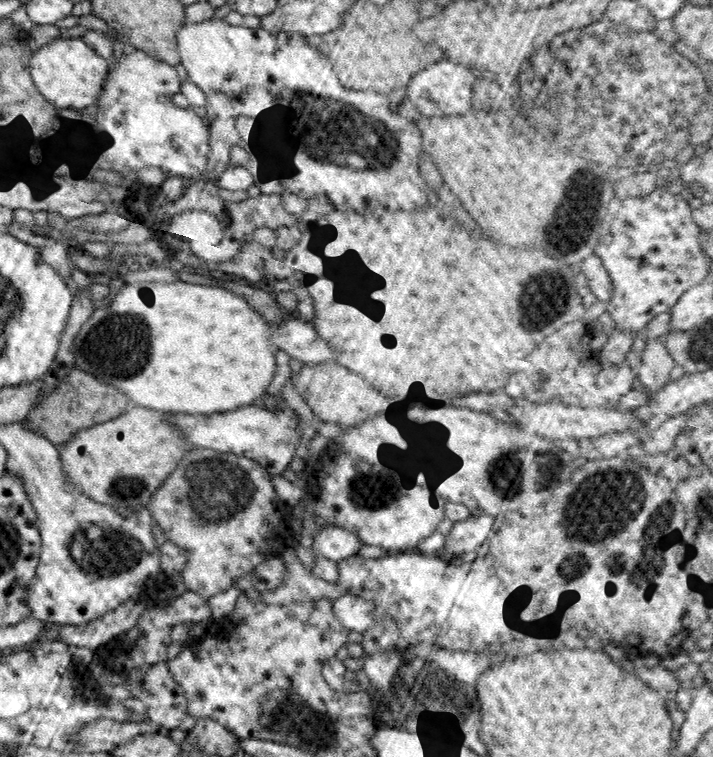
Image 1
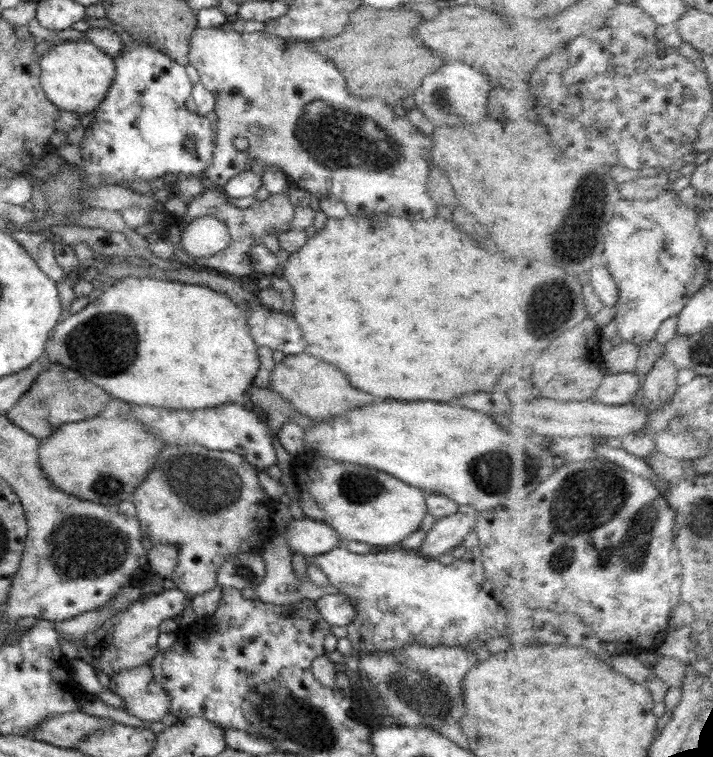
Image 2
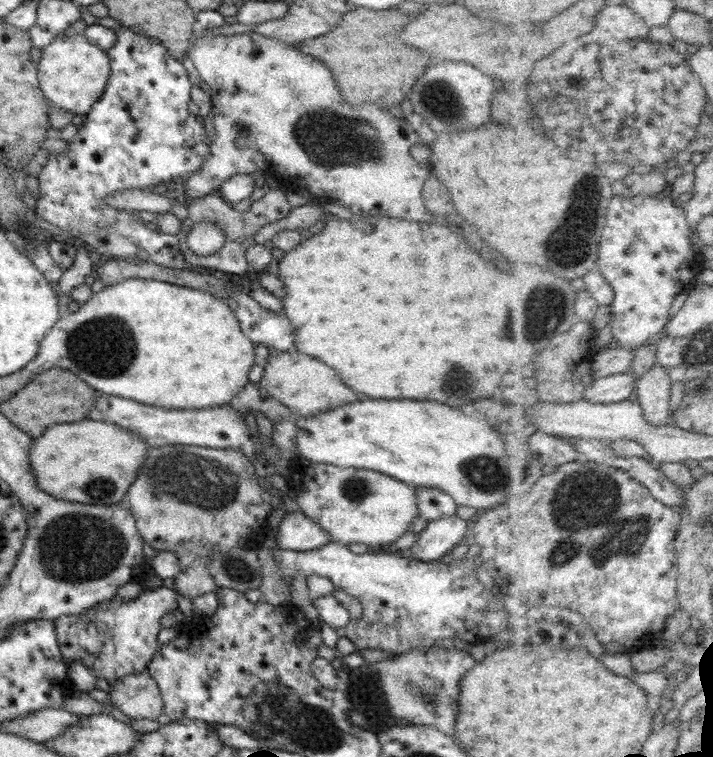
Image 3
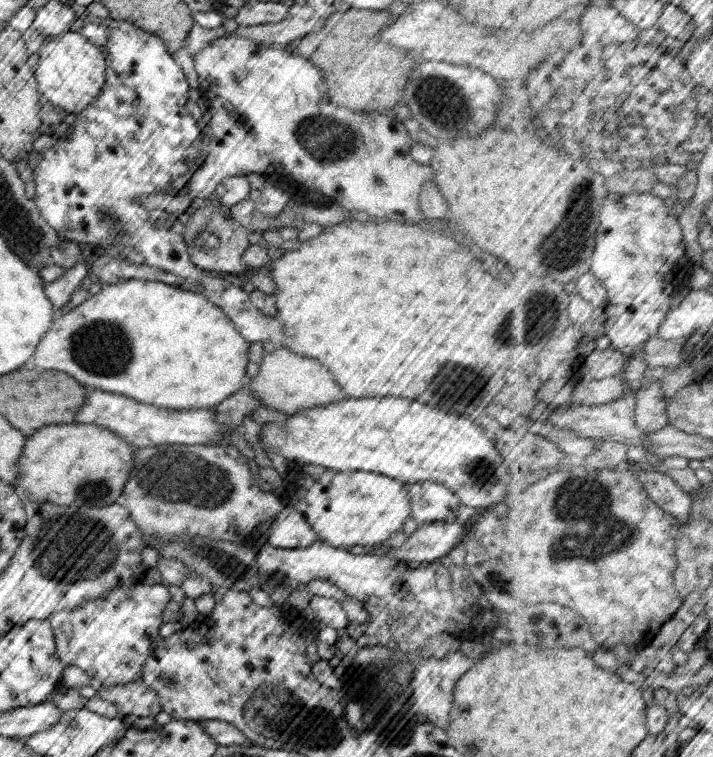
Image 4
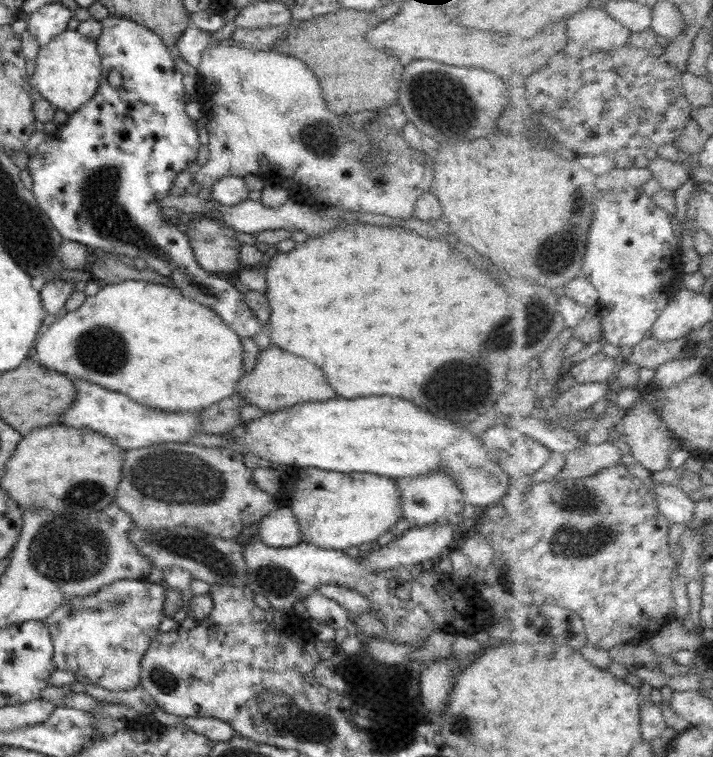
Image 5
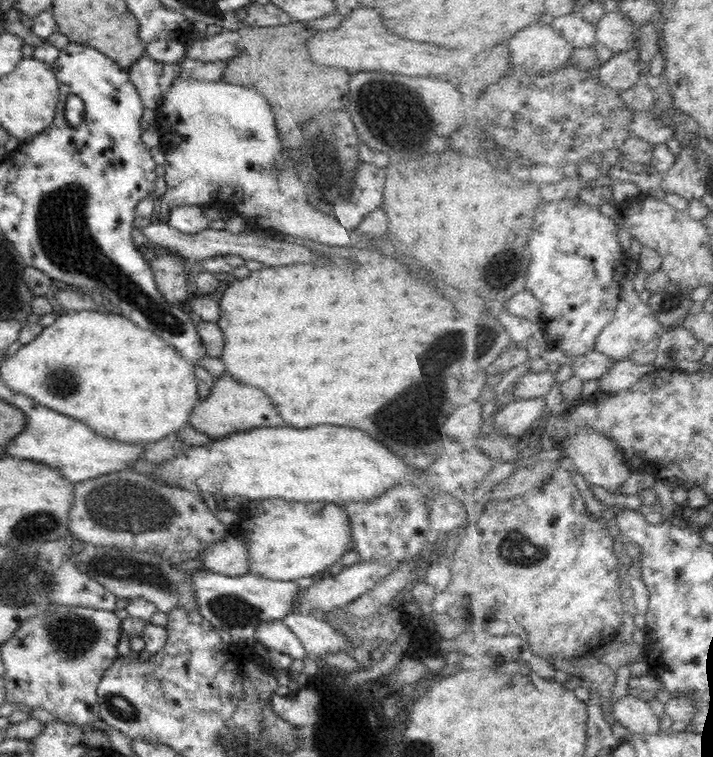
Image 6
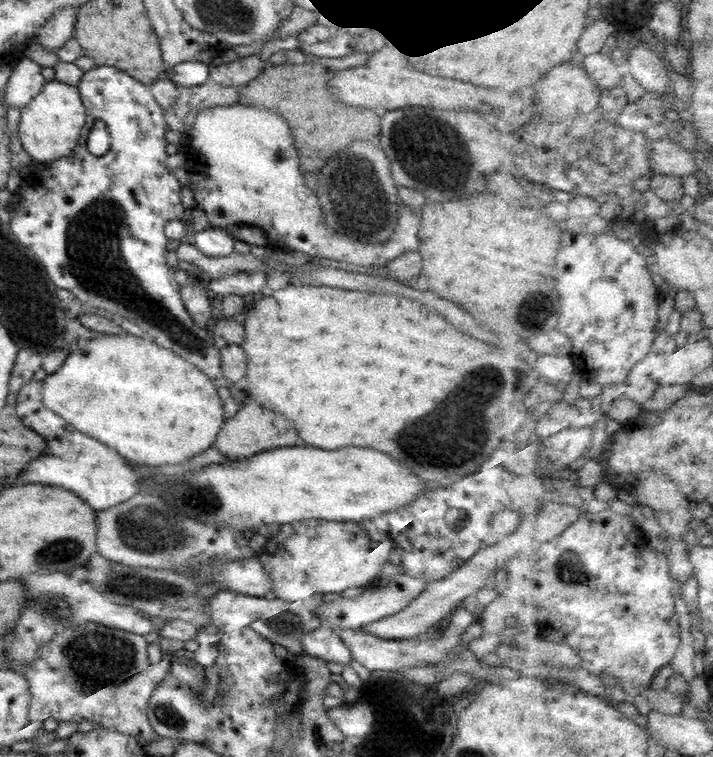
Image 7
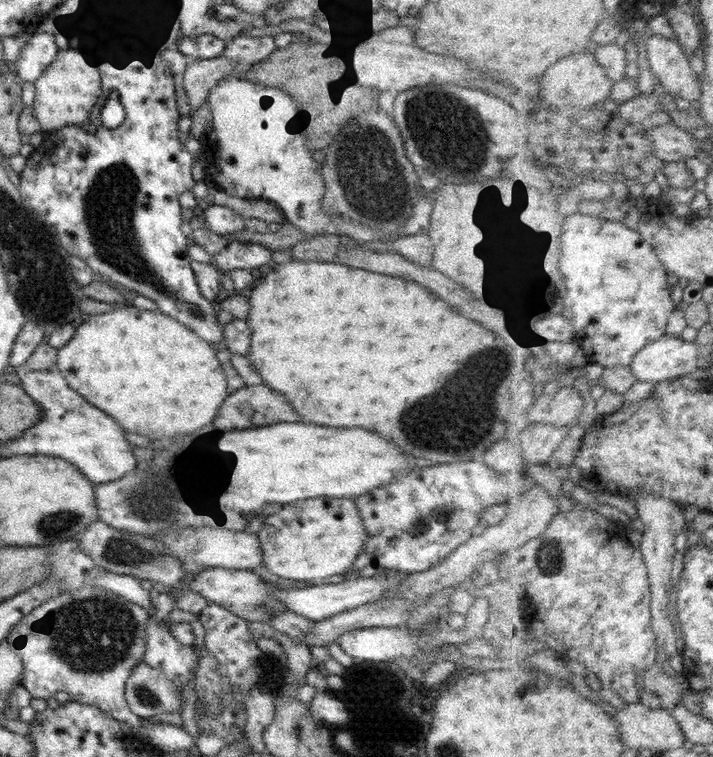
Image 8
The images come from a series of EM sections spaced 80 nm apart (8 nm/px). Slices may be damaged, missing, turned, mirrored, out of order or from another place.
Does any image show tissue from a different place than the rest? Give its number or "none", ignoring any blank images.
none

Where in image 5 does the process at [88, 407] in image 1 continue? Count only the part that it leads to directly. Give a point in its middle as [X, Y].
[30, 397]

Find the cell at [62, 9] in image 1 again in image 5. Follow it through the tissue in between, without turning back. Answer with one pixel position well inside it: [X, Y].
[45, 24]

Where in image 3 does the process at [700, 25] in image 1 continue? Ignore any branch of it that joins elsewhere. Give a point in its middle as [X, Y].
[689, 27]

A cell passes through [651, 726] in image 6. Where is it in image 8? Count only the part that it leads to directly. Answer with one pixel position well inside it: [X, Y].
[642, 728]

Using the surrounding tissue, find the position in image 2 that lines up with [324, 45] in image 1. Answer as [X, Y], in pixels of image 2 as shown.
[336, 49]

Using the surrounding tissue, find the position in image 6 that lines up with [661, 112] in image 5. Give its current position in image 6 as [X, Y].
[612, 124]

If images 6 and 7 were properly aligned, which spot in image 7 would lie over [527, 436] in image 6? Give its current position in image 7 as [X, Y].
[587, 461]

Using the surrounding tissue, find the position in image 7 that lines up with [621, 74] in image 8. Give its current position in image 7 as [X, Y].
[603, 89]

